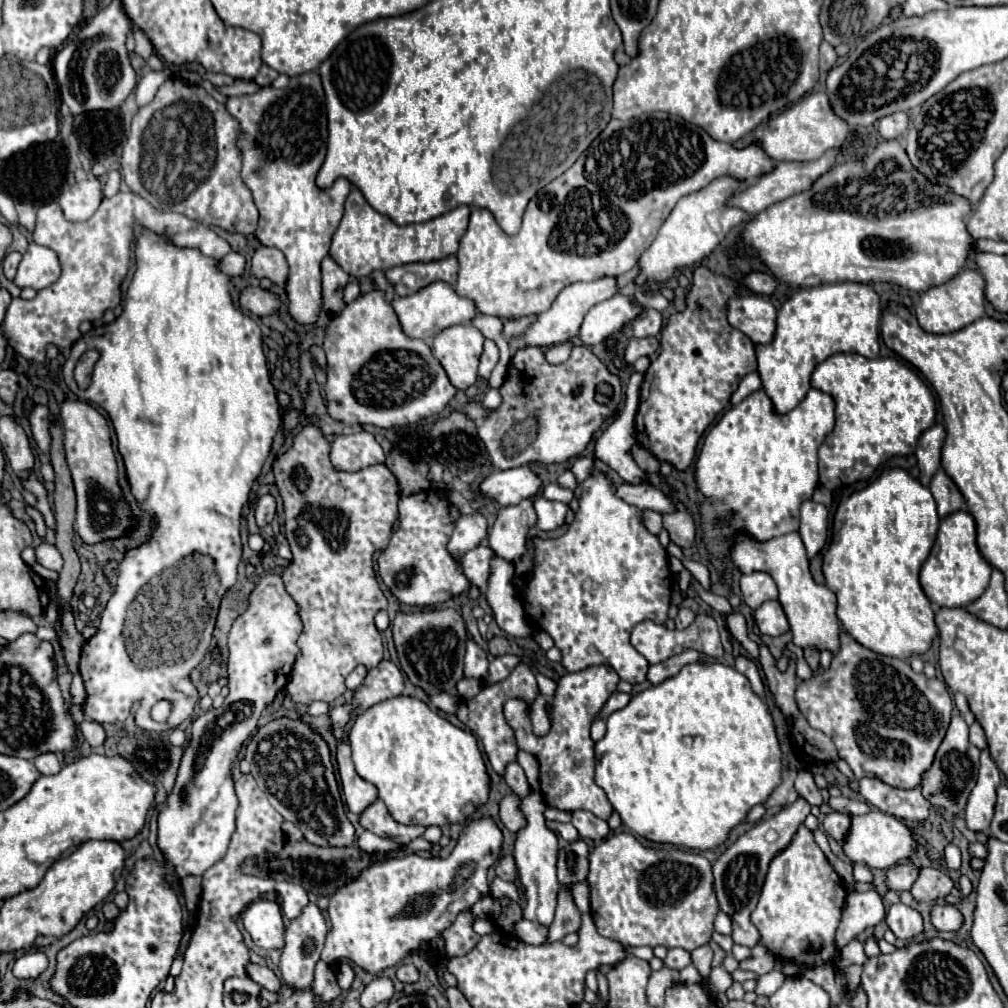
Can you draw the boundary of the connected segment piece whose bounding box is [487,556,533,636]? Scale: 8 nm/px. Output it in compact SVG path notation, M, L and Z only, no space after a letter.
M493 556L487 582L487 602L493 608L493 616L501 630L509 636L531 636L533 632L525 620L521 598L511 584L513 572L515 568L509 562Z

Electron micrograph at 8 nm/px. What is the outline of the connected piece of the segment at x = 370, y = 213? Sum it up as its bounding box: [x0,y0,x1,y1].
[329,188,469,278]

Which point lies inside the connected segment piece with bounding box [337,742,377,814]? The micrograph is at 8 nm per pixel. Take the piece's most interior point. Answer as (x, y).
(359, 794)

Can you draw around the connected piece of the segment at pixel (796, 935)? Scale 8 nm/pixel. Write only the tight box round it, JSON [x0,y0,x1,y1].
[751,824,845,964]

